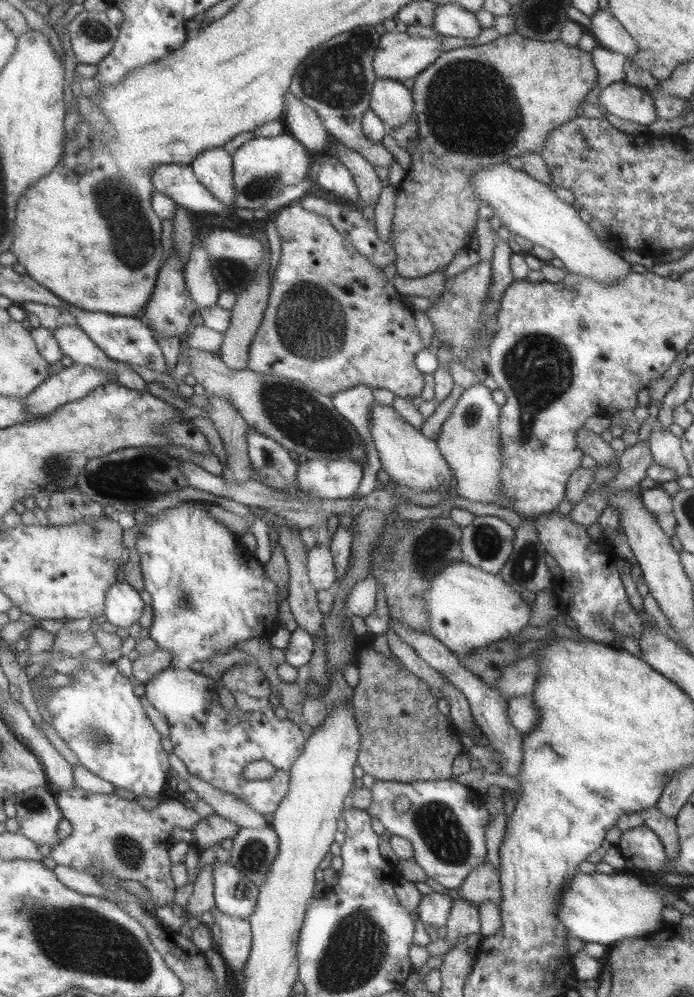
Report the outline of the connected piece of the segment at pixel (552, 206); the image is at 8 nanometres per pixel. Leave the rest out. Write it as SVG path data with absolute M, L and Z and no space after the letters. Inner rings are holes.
M508 163L485 166L475 172L474 186L481 202L494 207L495 215L500 218L502 225L506 225L513 235L523 236L526 240L550 250L553 257L563 262L567 272L583 274L586 278L599 280L599 282L613 282L615 278L623 278L625 274L632 271L631 264L623 258L616 244L602 242L588 223L580 218L579 211L573 204L562 201L556 195L554 188L532 178L526 174L526 171L514 170Z

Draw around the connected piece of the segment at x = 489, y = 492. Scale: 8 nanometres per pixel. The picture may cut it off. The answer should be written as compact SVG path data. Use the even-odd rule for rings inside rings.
M482 382L472 385L462 392L451 414L444 421L435 440L452 473L456 477L458 497L470 502L496 504L514 512L510 498L502 494L502 450L499 429L501 407L492 399L492 391Z

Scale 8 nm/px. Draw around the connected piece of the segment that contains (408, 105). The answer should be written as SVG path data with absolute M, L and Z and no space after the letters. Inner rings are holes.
M377 78L371 92L369 109L382 119L389 130L400 128L415 114L413 92L399 80Z

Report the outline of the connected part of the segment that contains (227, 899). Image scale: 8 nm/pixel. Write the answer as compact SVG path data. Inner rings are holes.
M214 861L215 906L232 918L250 920L256 910L259 888L229 862Z

